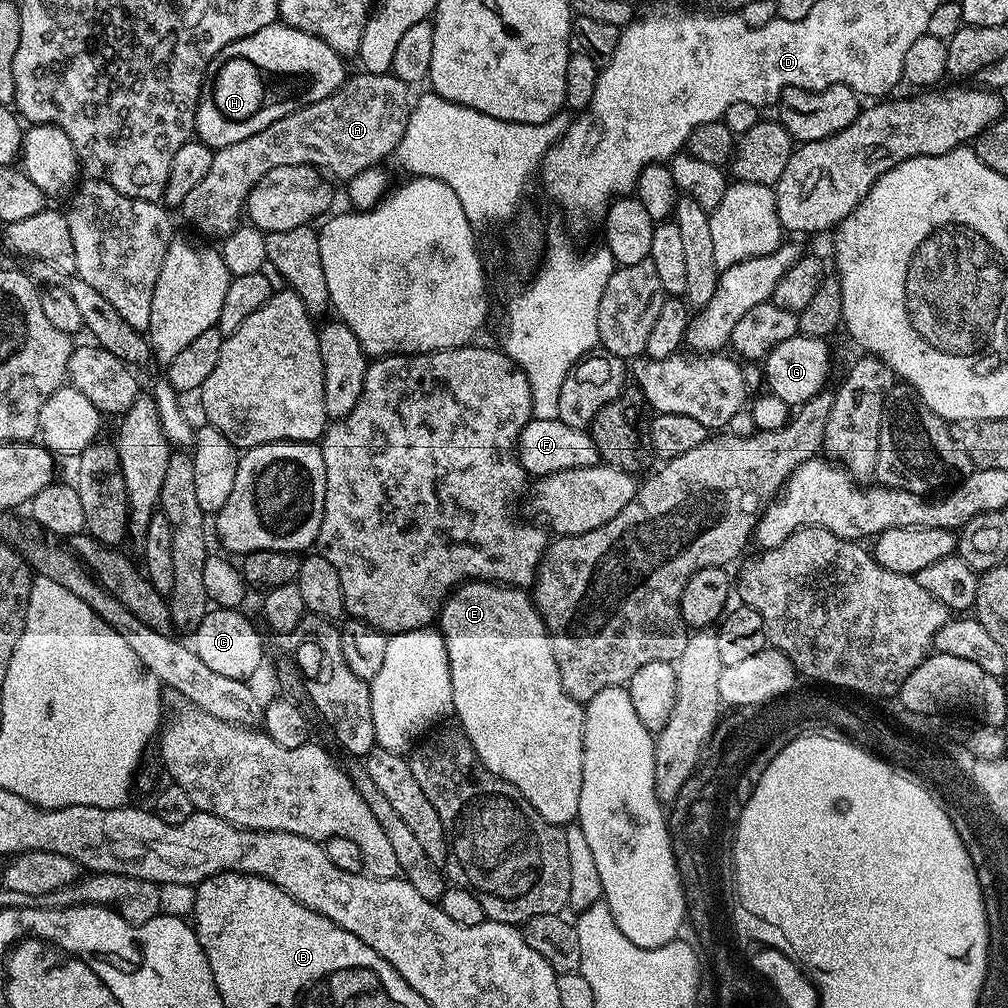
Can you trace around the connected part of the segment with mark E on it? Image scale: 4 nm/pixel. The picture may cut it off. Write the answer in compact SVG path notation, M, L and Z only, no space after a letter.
M486 580L465 582L440 605L438 631L444 637L453 683L452 712L460 719L459 727L470 738L486 770L517 788L546 822L571 825L580 815L584 704L562 690L552 637L536 609L535 600L523 588Z

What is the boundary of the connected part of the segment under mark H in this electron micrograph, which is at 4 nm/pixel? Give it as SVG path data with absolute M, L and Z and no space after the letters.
M283 22L266 26L238 42L230 42L204 72L204 85L196 107L195 139L213 150L225 148L234 142L242 142L242 138L250 138L250 134L258 134L258 130L266 130L270 122L278 122L278 118L286 118L286 114L294 110L330 98L330 94L345 82L344 64L345 57L336 52L334 46Z

